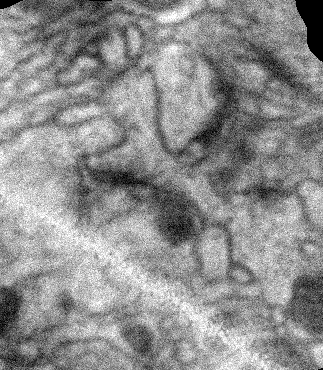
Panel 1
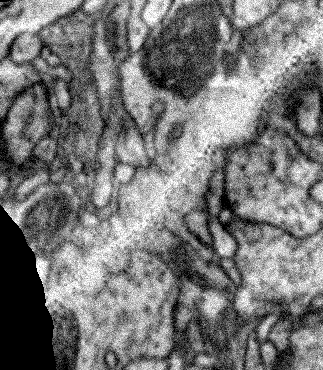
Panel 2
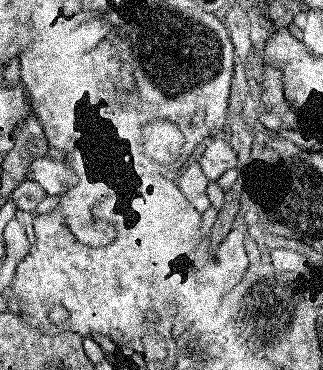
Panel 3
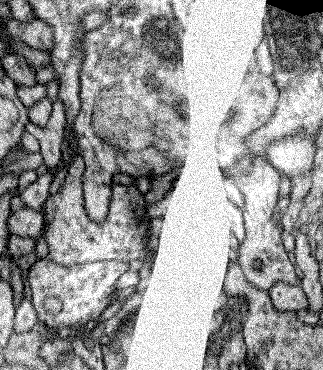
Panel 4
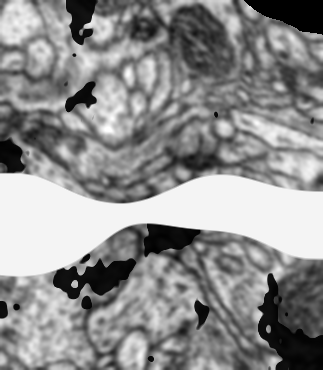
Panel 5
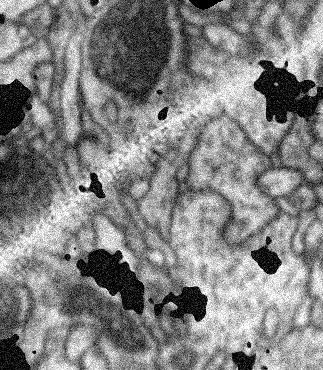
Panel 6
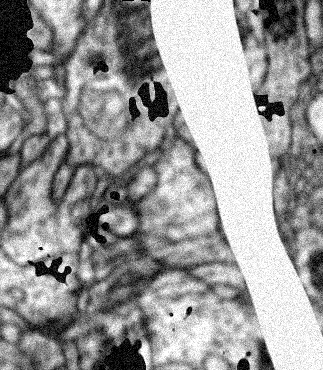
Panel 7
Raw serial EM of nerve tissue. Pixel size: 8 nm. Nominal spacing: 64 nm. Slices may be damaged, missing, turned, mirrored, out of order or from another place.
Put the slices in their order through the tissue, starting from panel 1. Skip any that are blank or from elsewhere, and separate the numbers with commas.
1, 4, 7, 2, 5, 6, 3

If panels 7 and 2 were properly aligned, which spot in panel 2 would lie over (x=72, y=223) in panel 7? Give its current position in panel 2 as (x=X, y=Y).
(x=244, y=196)

